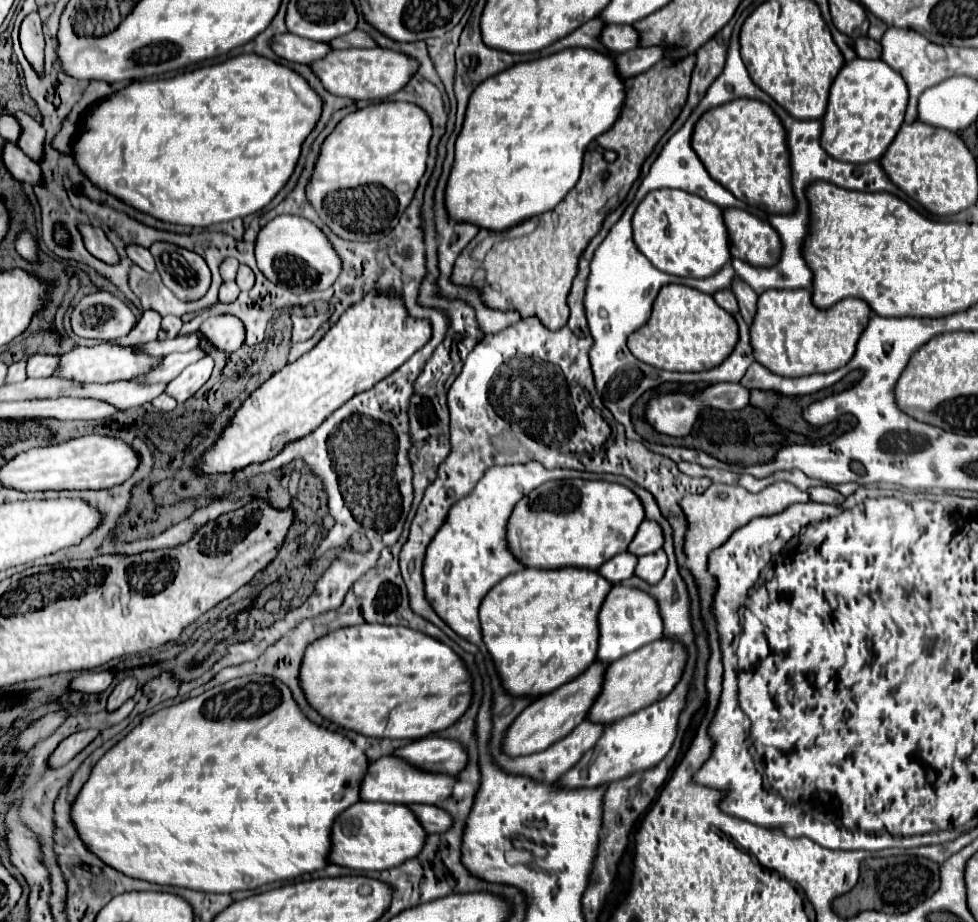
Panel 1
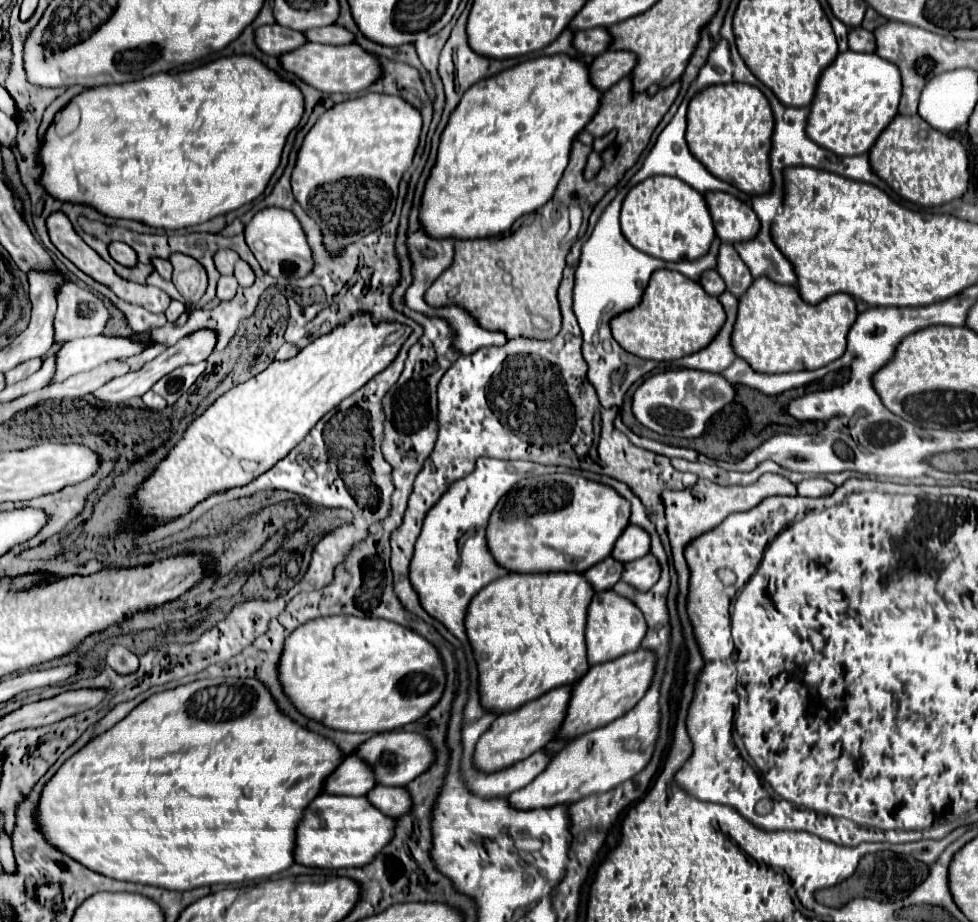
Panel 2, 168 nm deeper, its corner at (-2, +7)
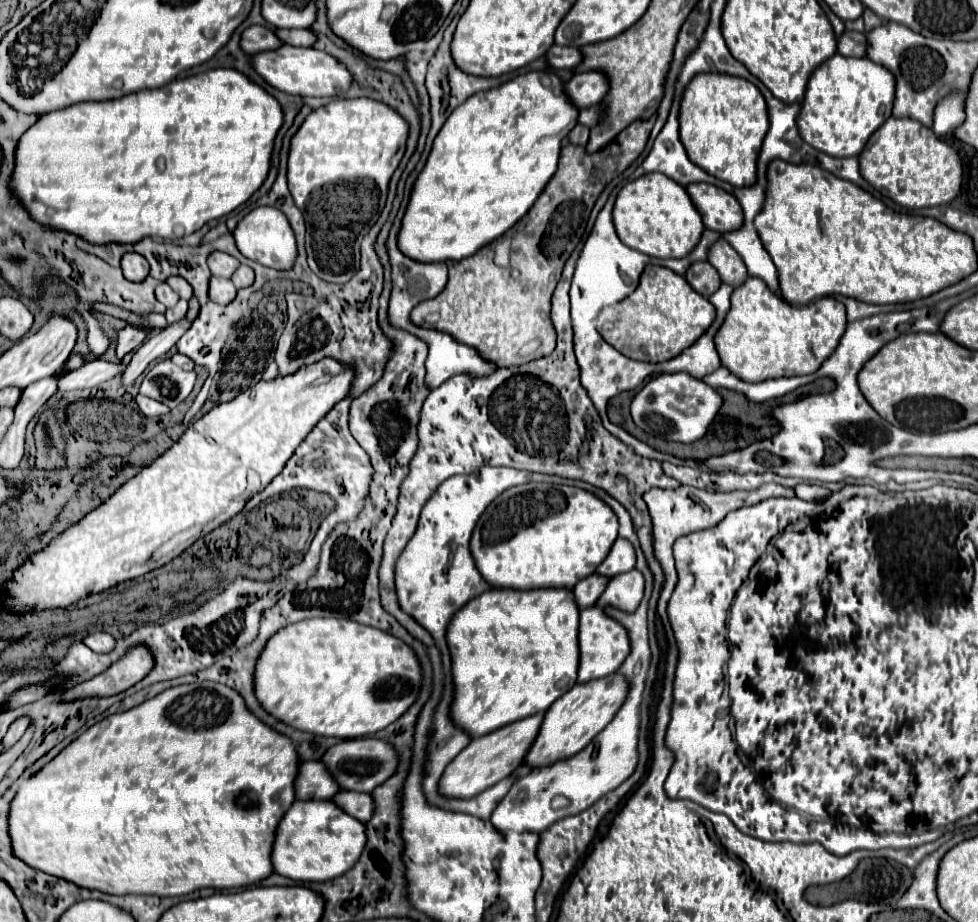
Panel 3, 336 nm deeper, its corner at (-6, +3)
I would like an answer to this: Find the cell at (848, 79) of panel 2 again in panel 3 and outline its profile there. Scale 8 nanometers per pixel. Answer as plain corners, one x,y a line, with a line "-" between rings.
834,54
820,64
808,80
806,96
798,116
800,136
820,152
836,158
858,156
868,138
892,116
896,80
890,70
868,58
846,58

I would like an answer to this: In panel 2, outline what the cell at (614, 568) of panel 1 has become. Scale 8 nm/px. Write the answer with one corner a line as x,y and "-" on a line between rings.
610,558
602,560
600,564
594,564
592,568
588,568
588,572
584,572
584,578
596,592
610,590
620,580
620,576
622,576
622,564

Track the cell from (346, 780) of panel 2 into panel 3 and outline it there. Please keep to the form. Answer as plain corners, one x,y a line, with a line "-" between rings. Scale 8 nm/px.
304,760
296,778
296,800
332,800
342,788
320,760

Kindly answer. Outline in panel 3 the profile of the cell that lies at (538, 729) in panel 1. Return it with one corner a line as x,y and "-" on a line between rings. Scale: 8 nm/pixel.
544,712
536,714
536,716
528,716
520,722
512,722
506,724
490,734
484,734
476,740
472,740
446,768
442,780
440,780
440,792
452,798
468,798
468,796
476,796
482,790
490,788
492,784
504,780
506,776
510,776
518,766
524,764
528,750
532,748
540,726
544,720

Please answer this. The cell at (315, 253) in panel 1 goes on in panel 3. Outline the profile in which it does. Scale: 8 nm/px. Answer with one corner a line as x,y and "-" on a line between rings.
270,206
254,208
250,214
246,214
238,222
238,226
234,230
234,240
238,244
238,250
246,258
260,262
262,266
268,266
274,270
292,270
292,266
298,258
298,246
296,246
294,230
288,224
284,212
280,212
278,208
270,208

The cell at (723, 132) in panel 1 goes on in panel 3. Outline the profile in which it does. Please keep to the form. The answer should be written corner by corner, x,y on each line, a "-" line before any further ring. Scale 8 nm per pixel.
712,72
694,76
684,92
678,120
680,140
696,166
736,188
756,184
756,162
770,120
766,100
752,82

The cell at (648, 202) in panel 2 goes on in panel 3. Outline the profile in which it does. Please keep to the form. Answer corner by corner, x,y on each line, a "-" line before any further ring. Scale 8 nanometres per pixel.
660,172
644,174
620,190
614,204
614,226
626,246
654,258
688,256
698,246
706,228
686,188

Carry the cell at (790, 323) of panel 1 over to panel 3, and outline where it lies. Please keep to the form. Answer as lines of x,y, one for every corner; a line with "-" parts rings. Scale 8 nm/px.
750,276
732,294
732,308
716,334
716,348
722,364
746,382
814,374
838,348
846,324
844,304
836,298
828,296
806,306
794,306
770,292
764,280

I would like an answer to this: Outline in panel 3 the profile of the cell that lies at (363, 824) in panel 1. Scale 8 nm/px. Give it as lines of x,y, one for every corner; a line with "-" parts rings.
296,800
292,808
286,812
284,820
280,822
280,828
276,830
276,844
272,850
272,864
274,872
288,876
292,880
306,880
306,882
322,882
332,880
354,868
354,864
360,860
364,844
366,844
366,824
344,812
340,806
336,806
332,800

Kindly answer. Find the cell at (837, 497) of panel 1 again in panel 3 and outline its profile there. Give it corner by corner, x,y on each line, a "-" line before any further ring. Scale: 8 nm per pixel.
798,484
794,490
796,490
798,498
808,500
808,502
812,502
812,500
826,500
832,494
828,488
816,486
816,484

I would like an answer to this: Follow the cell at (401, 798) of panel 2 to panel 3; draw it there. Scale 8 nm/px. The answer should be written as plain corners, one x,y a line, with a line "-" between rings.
338,792
336,796
336,804
340,804
350,816
356,816
358,820
368,822
374,814
374,798
370,794
364,792

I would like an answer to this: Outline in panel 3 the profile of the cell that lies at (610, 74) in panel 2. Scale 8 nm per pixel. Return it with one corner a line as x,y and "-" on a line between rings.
592,70
574,74
574,78
566,82
568,96
578,108
600,104
608,94
608,86
610,86
608,76
604,72
592,72

